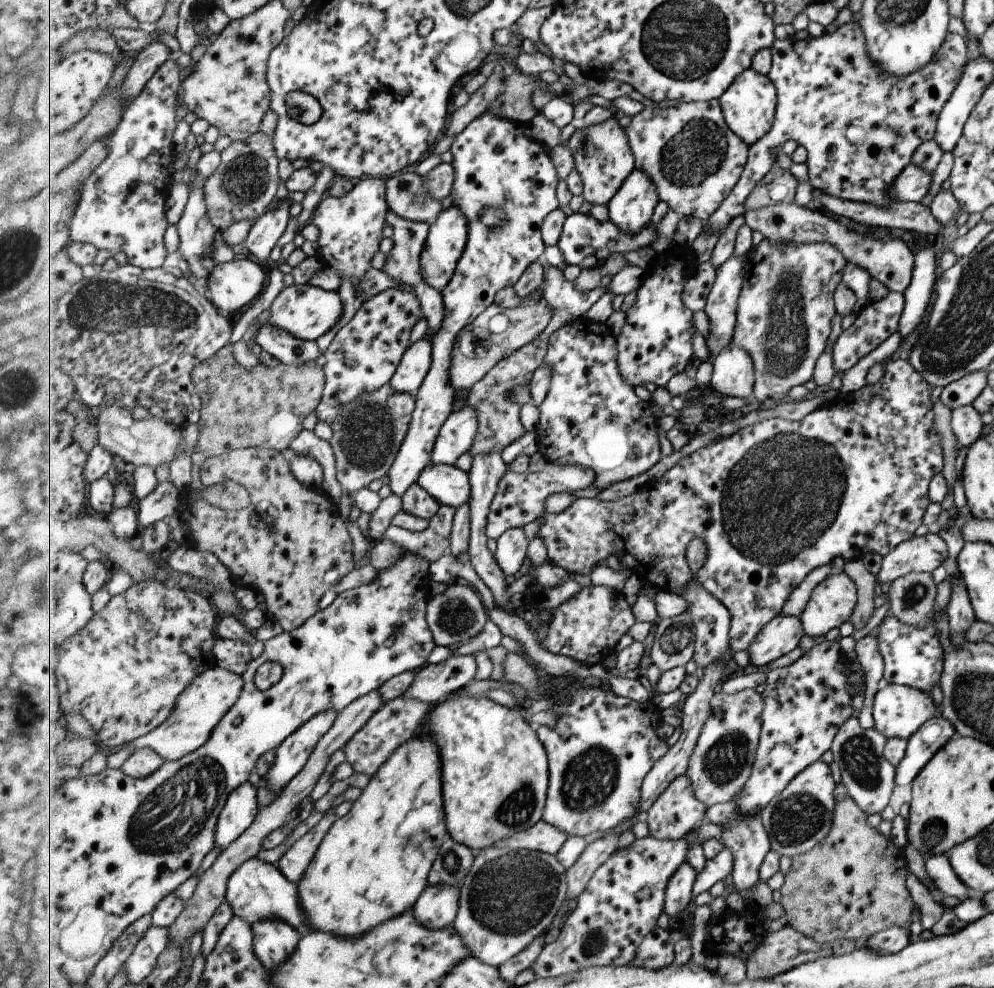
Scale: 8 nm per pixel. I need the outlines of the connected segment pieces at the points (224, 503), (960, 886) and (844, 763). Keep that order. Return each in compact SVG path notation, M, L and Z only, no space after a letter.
M227 344L211 360L194 370L194 384L202 397L201 436L192 455L191 490L214 507L241 511L252 503L250 489L232 479L208 485L202 481L202 466L207 459L231 452L234 448L289 450L303 430L305 418L316 412L326 390L326 370L315 362L299 366L280 363L271 368L259 363L247 370L235 358L234 344Z
M946 854L927 856L924 860L924 867L935 889L948 897L958 899L959 902L967 898L966 886L955 876Z
M855 715L847 718L833 737L833 748L829 759L837 763L840 770L840 783L845 786L850 799L867 814L879 814L887 806L891 796L895 770L883 758L882 752L886 740L874 727L863 730L857 723Z

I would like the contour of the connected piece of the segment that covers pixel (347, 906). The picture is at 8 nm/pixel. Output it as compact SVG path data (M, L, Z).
M424 733L409 740L390 756L377 775L371 777L371 782L354 802L351 812L335 821L320 844L307 874L298 884L301 906L305 910L307 924L313 930L359 938L375 926L407 912L407 908L414 908L430 885L431 869L449 834L446 805L441 792L443 762L439 752L441 750L433 738Z

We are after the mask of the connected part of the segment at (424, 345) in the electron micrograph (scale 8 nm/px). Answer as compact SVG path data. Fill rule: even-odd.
M430 334L410 345L398 371L390 380L391 386L403 393L416 394L434 364L434 344Z

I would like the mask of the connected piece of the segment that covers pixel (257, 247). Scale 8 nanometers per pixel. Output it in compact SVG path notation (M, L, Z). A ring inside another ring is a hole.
M282 192L278 201L281 202L279 208L267 211L261 218L258 218L251 228L251 232L246 237L246 248L249 250L249 257L255 259L257 263L270 266L269 256L273 248L277 246L279 238L285 234L285 228L289 224L291 214L289 207L293 202L286 198Z

